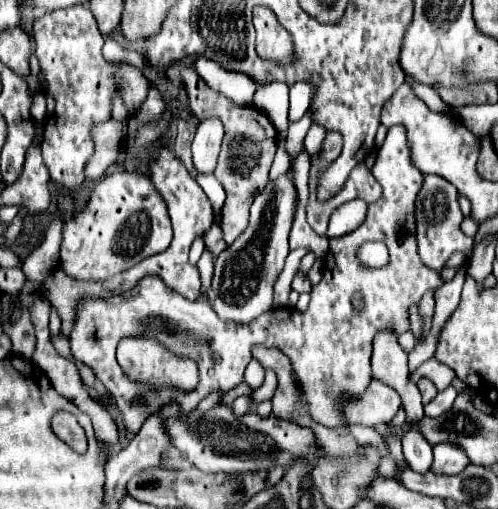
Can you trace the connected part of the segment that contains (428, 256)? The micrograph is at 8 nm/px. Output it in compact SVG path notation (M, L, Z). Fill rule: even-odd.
M425 175L423 179L423 187L417 195L417 205L415 205L415 217L417 217L417 243L419 243L419 255L423 259L423 263L431 265L431 263L441 263L439 267L443 267L443 263L457 251L463 253L465 261L471 259L473 255L473 245L475 239L469 239L467 235L461 233L459 223L463 219L463 213L459 209L457 203L457 189L445 181L439 175Z

